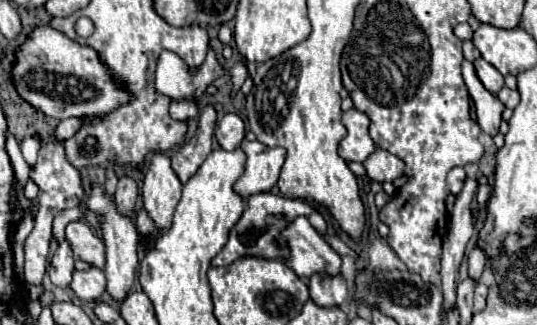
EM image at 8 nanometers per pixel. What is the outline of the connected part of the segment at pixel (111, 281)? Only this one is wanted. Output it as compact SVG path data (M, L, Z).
M92 186L86 204L88 204L88 208L92 212L96 212L102 218L100 228L102 228L102 238L104 238L104 244L106 244L106 268L104 268L104 274L106 274L106 280L108 280L108 292L116 300L124 300L128 290L134 284L134 272L136 272L136 266L138 266L138 256L136 256L136 250L138 250L138 230L136 230L132 218L122 216L116 210L114 202L106 196L106 192L100 186Z

